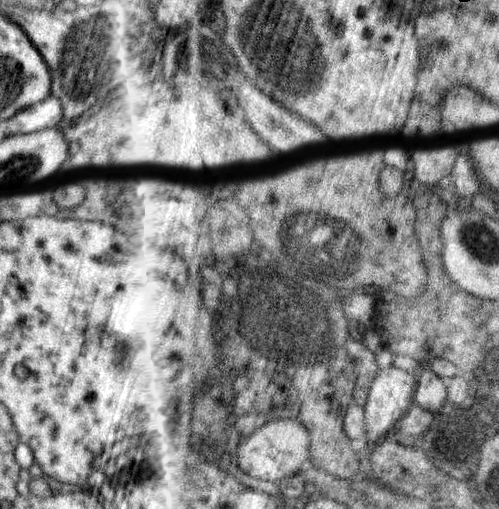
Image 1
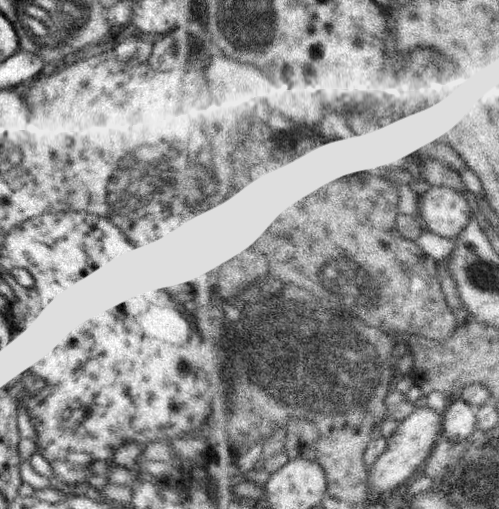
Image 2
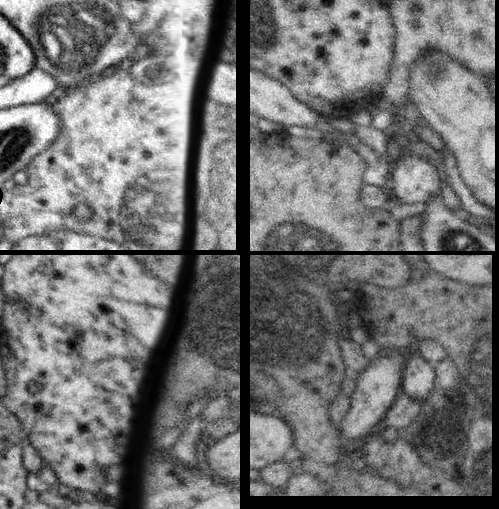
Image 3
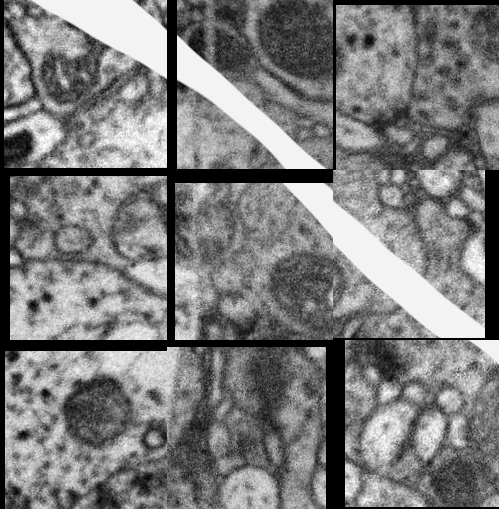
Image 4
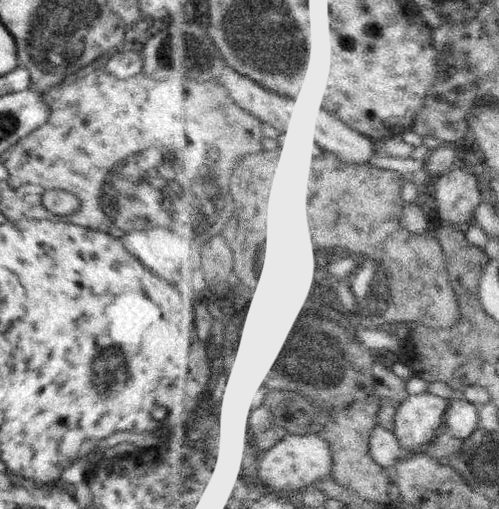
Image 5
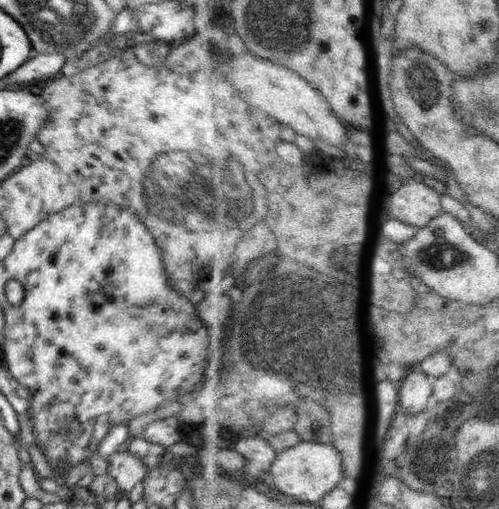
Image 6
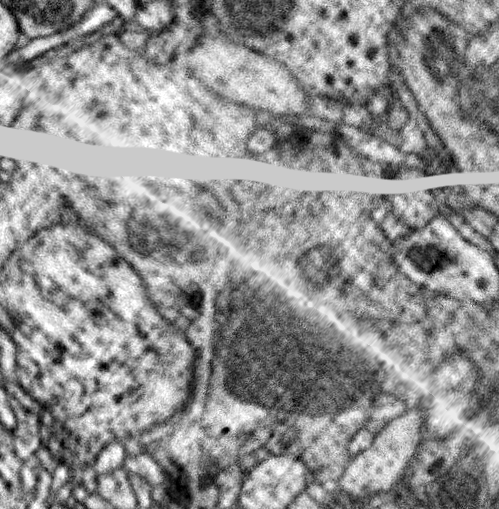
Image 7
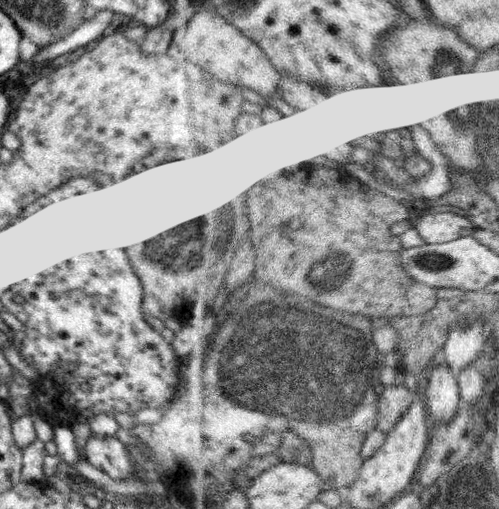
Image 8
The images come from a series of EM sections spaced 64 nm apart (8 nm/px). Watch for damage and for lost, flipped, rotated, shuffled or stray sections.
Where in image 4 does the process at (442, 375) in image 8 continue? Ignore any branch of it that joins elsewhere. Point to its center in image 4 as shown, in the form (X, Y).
(431, 434)

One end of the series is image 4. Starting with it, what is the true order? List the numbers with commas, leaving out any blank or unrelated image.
4, 5, 1, 3, 2, 6, 7, 8

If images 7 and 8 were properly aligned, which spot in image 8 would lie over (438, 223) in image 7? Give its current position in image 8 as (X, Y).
(467, 238)

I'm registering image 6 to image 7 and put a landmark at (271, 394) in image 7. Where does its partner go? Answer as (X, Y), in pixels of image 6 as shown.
(291, 367)

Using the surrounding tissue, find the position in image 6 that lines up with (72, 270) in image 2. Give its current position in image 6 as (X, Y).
(73, 286)

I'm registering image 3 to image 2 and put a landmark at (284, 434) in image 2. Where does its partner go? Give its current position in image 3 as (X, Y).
(230, 403)

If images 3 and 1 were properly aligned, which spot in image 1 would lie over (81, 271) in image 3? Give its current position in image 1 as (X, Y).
(61, 252)

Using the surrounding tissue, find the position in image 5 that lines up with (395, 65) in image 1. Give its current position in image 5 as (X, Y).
(411, 66)

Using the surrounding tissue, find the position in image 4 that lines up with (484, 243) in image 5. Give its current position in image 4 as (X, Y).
(465, 213)

